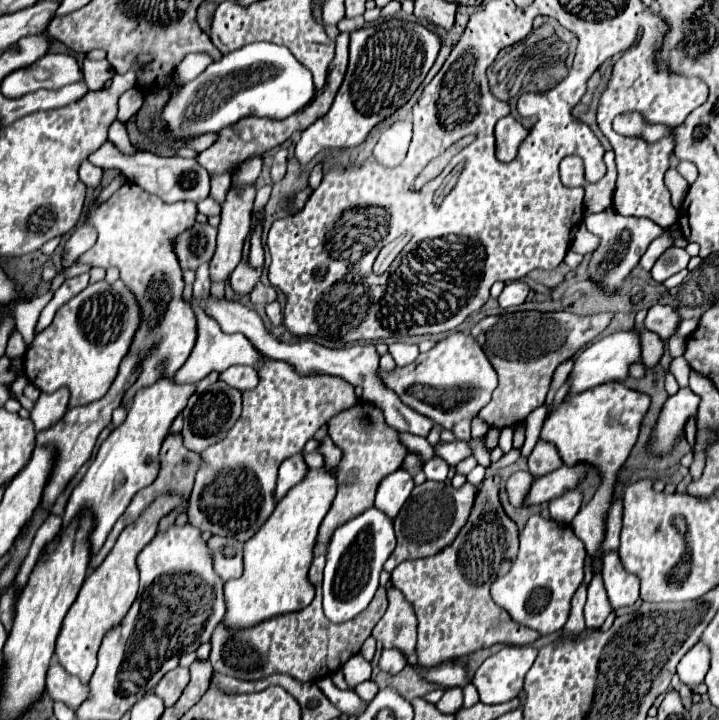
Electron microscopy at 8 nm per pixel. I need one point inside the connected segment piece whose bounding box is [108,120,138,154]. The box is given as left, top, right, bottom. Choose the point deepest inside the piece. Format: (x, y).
(118, 133)

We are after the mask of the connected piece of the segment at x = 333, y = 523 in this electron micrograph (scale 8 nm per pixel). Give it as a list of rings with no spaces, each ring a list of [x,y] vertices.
[[[360,402],[354,408],[348,408],[346,412],[340,412],[338,416],[334,416],[334,420],[330,420],[328,426],[330,426],[328,428],[330,438],[334,440],[336,446],[342,446],[344,458],[340,460],[336,468],[332,468],[338,482],[338,492],[316,538],[316,546],[324,550],[328,548],[330,536],[338,526],[346,524],[346,520],[352,520],[354,516],[362,514],[366,508],[374,506],[378,484],[390,472],[398,470],[406,456],[406,446],[400,444],[396,430],[384,422],[382,412],[378,412],[378,408],[374,408],[372,404]]]

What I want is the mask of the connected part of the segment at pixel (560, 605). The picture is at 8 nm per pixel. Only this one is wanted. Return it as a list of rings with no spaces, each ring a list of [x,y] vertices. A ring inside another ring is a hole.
[[[532,516],[520,532],[520,550],[514,568],[492,584],[492,596],[498,606],[528,628],[540,634],[558,632],[568,618],[570,598],[584,578],[584,544],[568,524]]]

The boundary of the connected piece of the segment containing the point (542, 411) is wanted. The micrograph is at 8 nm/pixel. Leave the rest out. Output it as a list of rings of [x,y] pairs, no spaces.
[[[546,404],[536,408],[534,412],[530,412],[530,416],[526,418],[526,442],[522,446],[522,456],[528,456],[534,448],[534,444],[538,442],[540,438],[540,430],[542,430],[542,424],[544,424],[544,418],[546,418]]]

